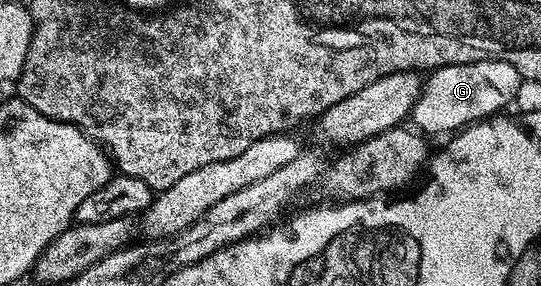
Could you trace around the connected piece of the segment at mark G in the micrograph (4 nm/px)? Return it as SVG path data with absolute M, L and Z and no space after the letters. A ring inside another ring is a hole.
M477 61L440 67L423 80L420 95L408 117L411 122L414 120L413 128L423 135L450 135L475 121L484 121L505 110L502 108L505 105L507 108L513 102L516 87L520 87L521 82L522 76L516 67L503 61Z

